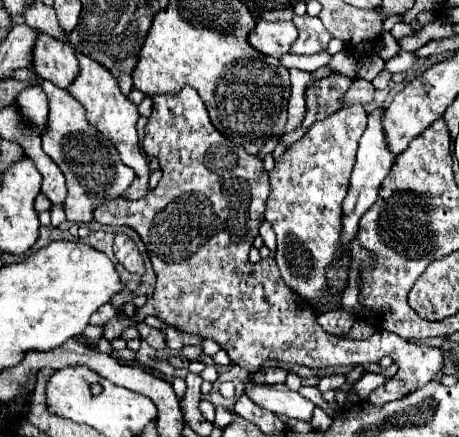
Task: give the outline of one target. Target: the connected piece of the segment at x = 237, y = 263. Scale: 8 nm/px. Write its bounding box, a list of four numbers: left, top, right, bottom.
[95,87,443,406]

